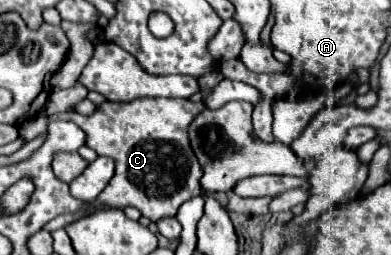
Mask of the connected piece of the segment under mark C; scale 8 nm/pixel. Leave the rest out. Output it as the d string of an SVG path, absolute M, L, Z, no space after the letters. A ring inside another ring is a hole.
M139 98L129 104L105 102L93 116L69 112L69 120L87 134L85 144L99 156L113 158L117 166L111 184L97 200L89 202L90 212L103 204L117 208L135 206L145 218L157 222L165 216L175 216L185 200L199 196L201 166L189 146L187 126L203 108L203 102L181 98Z

